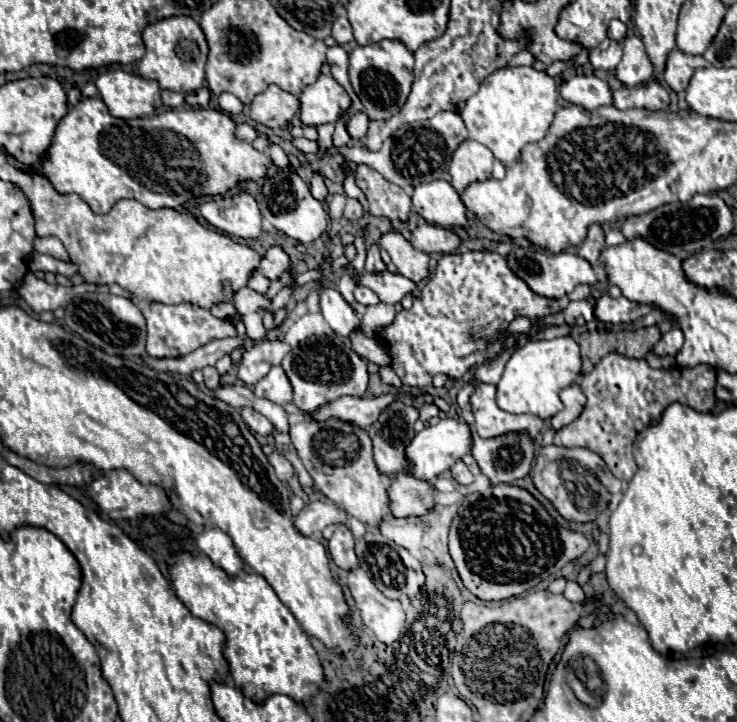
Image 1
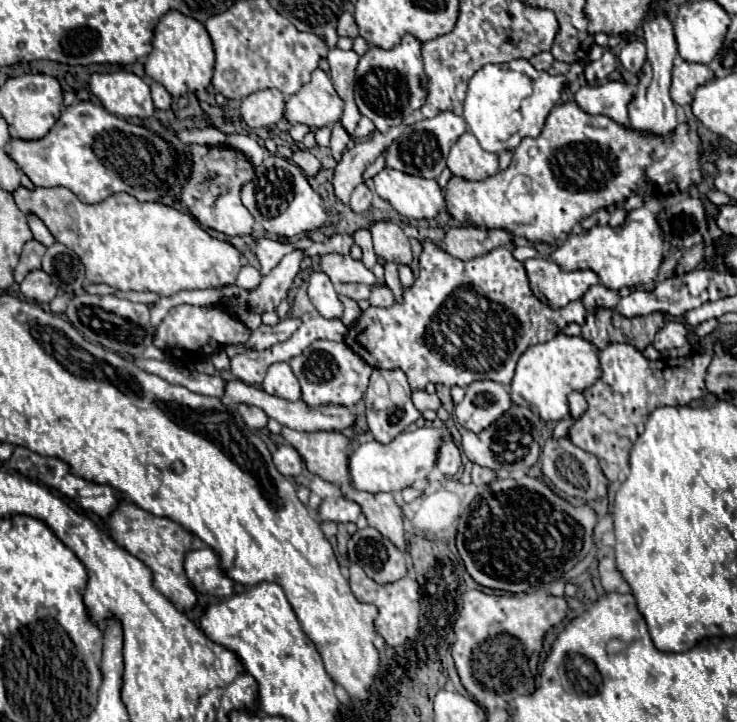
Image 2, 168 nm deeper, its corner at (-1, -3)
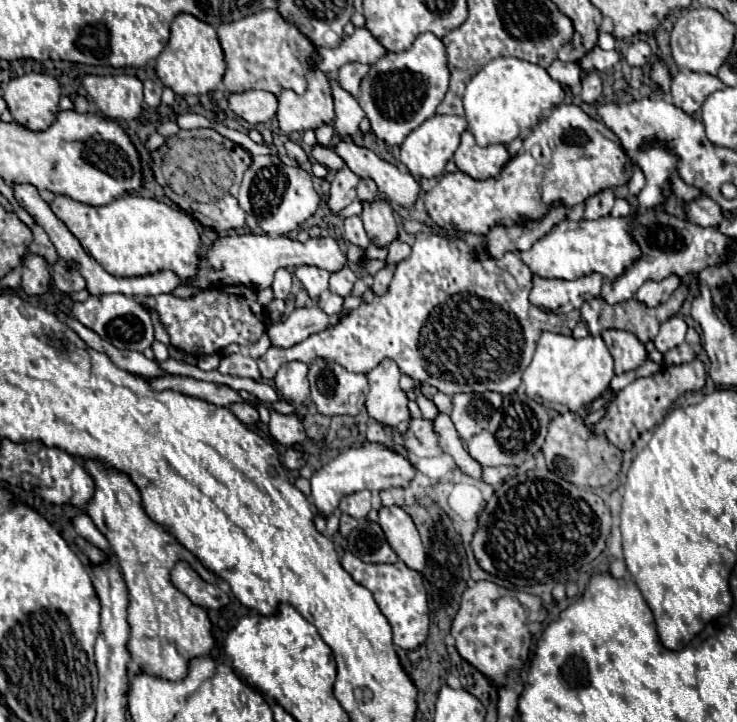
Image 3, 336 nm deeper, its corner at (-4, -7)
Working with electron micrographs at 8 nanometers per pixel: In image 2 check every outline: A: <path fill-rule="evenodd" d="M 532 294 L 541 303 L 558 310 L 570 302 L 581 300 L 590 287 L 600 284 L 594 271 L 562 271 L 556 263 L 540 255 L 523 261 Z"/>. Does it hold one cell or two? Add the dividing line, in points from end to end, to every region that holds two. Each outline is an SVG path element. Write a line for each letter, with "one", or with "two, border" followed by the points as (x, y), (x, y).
A: one

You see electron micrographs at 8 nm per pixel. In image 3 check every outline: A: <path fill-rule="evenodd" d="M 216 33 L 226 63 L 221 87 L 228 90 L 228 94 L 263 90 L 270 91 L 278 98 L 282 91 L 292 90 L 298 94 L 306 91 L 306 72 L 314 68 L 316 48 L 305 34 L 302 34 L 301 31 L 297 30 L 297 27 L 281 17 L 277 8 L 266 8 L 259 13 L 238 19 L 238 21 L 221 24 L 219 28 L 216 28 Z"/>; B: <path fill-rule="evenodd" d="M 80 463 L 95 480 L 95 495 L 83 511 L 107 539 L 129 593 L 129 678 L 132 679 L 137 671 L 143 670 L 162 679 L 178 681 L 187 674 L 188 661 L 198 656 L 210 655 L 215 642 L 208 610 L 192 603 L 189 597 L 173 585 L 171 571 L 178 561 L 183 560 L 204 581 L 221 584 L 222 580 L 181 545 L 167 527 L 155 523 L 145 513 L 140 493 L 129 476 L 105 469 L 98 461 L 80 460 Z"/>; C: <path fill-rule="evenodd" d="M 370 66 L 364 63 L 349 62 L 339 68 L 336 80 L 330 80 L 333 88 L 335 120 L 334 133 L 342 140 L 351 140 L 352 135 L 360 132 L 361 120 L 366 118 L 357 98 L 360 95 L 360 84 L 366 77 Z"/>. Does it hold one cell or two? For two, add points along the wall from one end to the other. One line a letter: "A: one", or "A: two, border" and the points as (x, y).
A: one
B: one
C: two, border (335, 82), (346, 90), (356, 98)

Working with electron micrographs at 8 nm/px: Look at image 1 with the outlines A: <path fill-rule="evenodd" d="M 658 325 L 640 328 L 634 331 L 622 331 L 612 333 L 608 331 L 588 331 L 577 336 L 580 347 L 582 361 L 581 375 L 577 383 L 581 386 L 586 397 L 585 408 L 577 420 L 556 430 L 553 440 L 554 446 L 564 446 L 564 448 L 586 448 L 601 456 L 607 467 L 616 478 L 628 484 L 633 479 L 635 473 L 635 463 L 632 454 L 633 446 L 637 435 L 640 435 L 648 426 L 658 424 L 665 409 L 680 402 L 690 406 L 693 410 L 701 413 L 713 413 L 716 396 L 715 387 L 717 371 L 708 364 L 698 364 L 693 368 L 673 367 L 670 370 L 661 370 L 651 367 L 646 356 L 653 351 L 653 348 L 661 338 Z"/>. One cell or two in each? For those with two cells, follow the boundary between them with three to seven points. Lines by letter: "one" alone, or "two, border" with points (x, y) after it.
A: two, border (645, 359), (627, 357), (613, 351), (607, 353), (589, 372), (581, 375)

